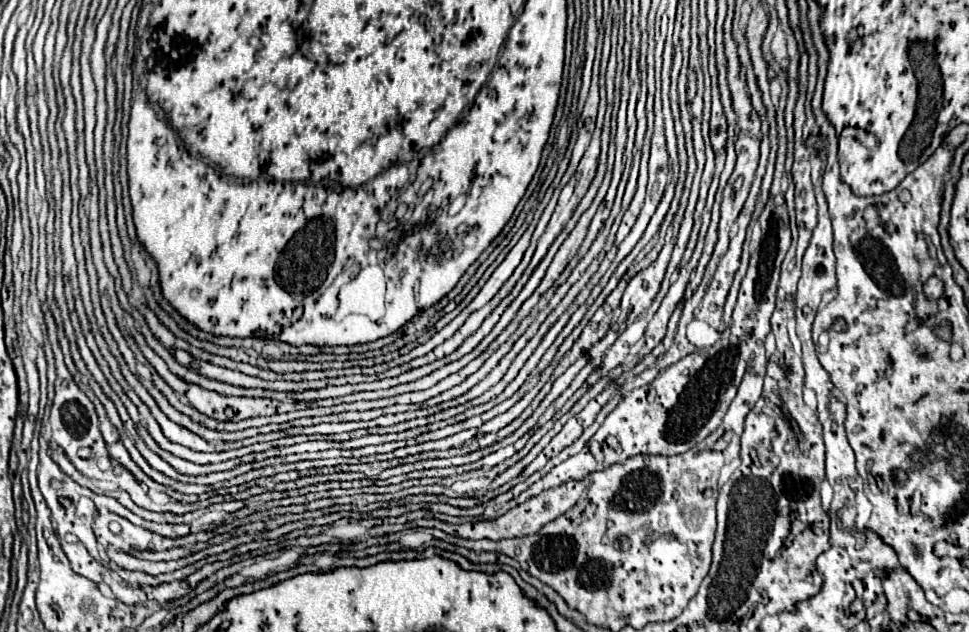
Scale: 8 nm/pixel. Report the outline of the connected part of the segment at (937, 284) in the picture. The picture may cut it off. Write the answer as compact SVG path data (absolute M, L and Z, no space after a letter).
M931 276L931 278L925 282L923 292L925 292L925 296L927 296L927 298L937 300L937 298L941 298L941 296L943 296L943 282L941 282L937 276Z

